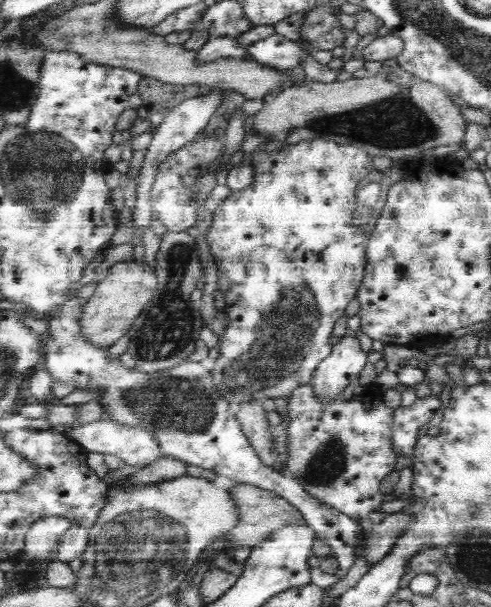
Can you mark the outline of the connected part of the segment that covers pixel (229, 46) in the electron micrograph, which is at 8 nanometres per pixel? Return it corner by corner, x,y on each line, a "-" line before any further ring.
210,36
207,42
198,50
197,63
203,65
223,57
245,59
249,54
247,49
238,43
239,38
240,36

